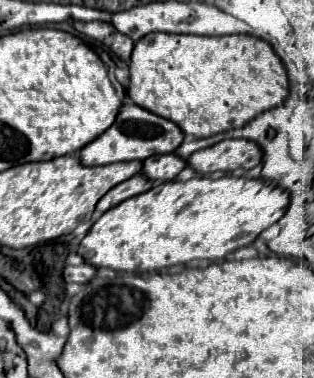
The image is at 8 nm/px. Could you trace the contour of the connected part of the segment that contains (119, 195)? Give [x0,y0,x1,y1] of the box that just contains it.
[90,175,152,223]

